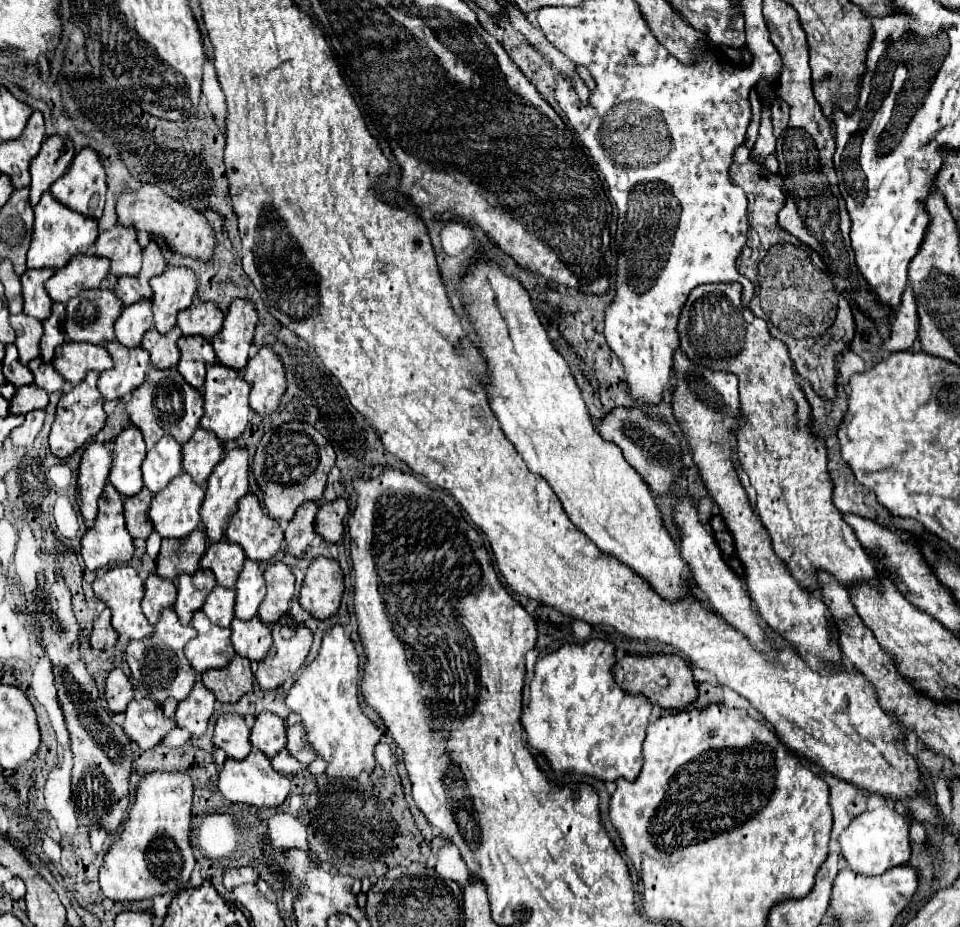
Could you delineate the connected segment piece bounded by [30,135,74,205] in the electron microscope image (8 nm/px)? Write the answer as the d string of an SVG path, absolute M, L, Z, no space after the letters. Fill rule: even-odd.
M52 135L42 143L40 153L30 163L30 203L38 203L38 197L50 189L50 185L70 167L74 159L74 147L68 137Z

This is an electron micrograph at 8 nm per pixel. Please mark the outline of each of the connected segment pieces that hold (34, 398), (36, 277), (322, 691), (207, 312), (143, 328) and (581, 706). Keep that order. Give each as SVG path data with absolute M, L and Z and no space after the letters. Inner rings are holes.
M26 385L26 387L16 389L14 399L10 401L10 413L26 415L36 409L46 409L46 405L48 405L48 393L38 391L38 387L34 387L34 385Z
M28 269L22 281L22 297L24 297L24 313L44 321L50 315L52 299L46 295L44 283L54 275L50 269Z
M334 625L324 635L318 657L298 675L288 691L286 705L300 715L308 743L326 761L328 777L358 779L362 773L370 775L374 771L374 747L382 733L360 709L358 655L342 625Z
M200 301L186 311L180 311L176 325L182 335L200 335L210 341L222 329L224 313L212 301Z
M140 301L136 305L130 305L122 311L118 323L116 323L116 339L124 347L138 347L144 333L154 327L152 315L150 315L150 301Z
M590 639L580 645L564 645L536 663L534 677L524 687L522 725L526 729L528 743L546 757L552 771L588 775L600 781L616 781L620 777L634 781L640 775L644 763L642 743L646 739L652 701L642 695L628 695L622 691L612 677L614 663L614 645L602 639Z

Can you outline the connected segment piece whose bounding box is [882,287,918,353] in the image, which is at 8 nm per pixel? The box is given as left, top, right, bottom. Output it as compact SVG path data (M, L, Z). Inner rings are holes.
M906 287L902 293L902 303L898 307L896 323L892 325L892 335L882 343L886 351L908 351L912 343L918 339L918 313L912 289Z

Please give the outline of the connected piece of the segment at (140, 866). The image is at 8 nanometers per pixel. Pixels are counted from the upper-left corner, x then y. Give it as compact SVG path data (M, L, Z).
M148 773L136 785L136 799L132 809L128 811L126 823L122 831L114 837L108 853L104 855L104 863L100 867L100 887L108 899L114 901L138 901L150 899L162 893L176 893L180 887L188 885L190 873L196 865L190 845L190 819L192 819L192 795L194 783L188 773Z

